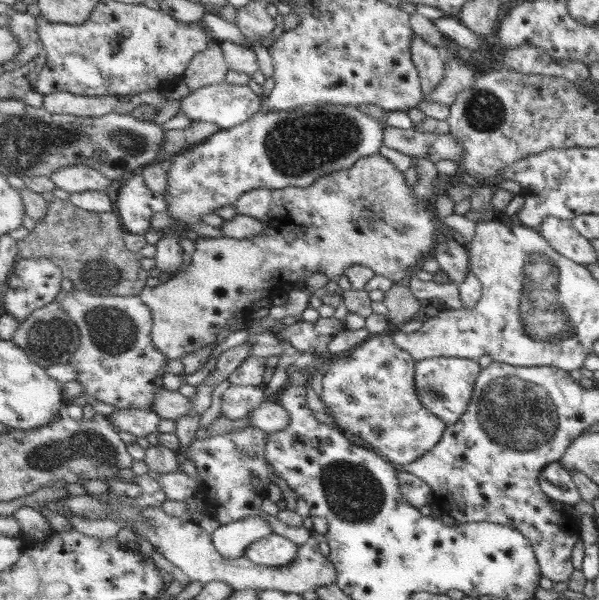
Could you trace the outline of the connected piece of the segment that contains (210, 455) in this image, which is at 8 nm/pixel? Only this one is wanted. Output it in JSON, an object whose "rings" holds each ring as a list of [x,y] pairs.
{"rings":[[[249,426],[245,430],[207,437],[196,438],[193,445],[189,447],[189,456],[193,460],[200,474],[199,479],[210,484],[213,501],[216,505],[217,518],[221,524],[231,524],[243,519],[261,516],[271,526],[273,531],[280,536],[291,538],[296,544],[303,546],[311,541],[311,531],[305,527],[294,527],[283,522],[278,515],[271,515],[263,511],[263,500],[267,497],[267,486],[271,482],[277,484],[286,498],[285,506],[293,509],[305,518],[313,515],[312,508],[307,500],[303,500],[289,482],[277,472],[267,456],[267,445],[269,445],[269,433],[255,426]]]}

